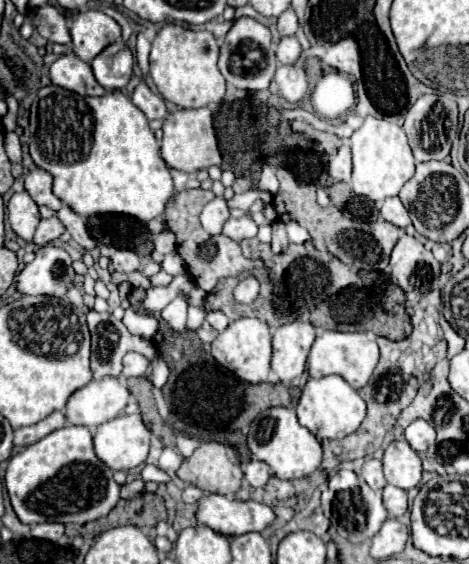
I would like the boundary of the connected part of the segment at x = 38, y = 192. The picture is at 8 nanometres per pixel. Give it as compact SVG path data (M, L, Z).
M34 168L34 170L30 170L28 174L26 174L26 180L24 180L24 188L26 188L26 192L34 198L34 202L38 204L38 206L48 206L48 208L52 208L52 210L58 210L60 206L62 206L62 202L54 196L54 192L52 192L52 182L54 182L54 178L52 178L52 174L50 172L46 172L46 170L42 170L42 168Z

